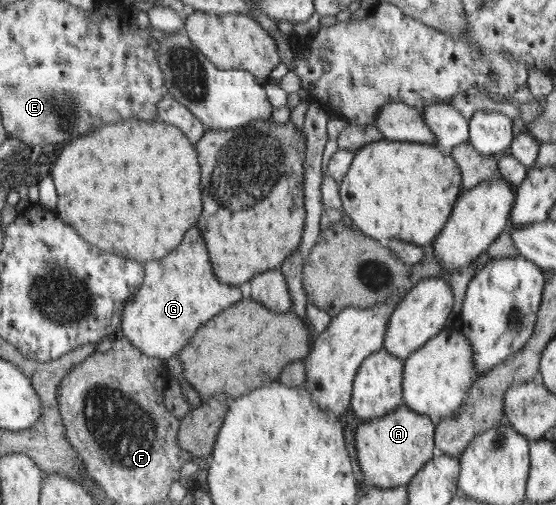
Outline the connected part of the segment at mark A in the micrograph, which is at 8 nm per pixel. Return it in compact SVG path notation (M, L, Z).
M406 407L360 424L356 430L357 461L368 488L392 489L406 486L439 454L435 434L437 422L429 415L419 414Z

